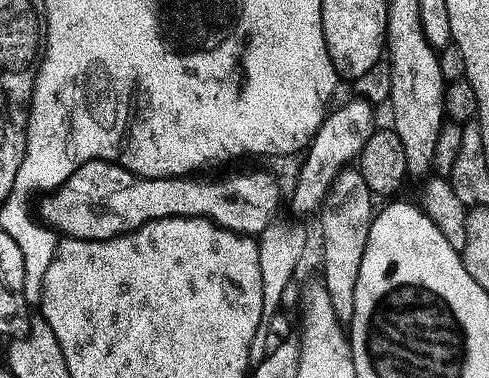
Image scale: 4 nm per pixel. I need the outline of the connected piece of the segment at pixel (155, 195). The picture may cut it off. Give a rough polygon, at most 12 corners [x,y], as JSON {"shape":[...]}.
{"shape":[[95,160],[45,195],[47,227],[113,240],[155,220],[254,238],[282,194],[254,172],[149,180]]}

